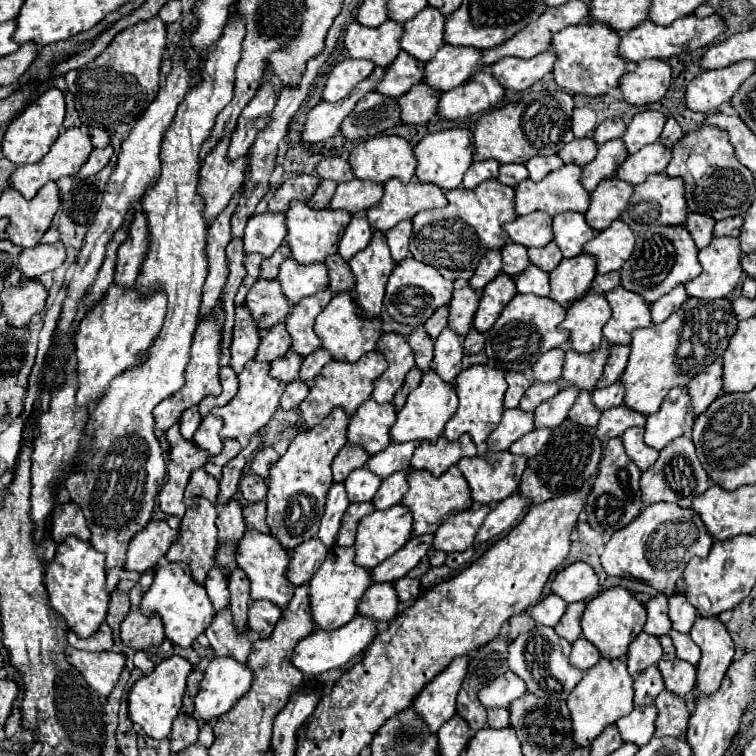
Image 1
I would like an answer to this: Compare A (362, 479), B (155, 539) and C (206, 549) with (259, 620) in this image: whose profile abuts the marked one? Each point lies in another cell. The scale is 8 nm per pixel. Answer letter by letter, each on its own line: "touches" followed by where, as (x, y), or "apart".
A: apart
B: apart
C: apart

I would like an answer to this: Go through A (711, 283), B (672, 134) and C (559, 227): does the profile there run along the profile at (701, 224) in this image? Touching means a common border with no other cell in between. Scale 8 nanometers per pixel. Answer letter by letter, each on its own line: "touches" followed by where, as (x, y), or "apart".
A: touches (707, 244)
B: apart
C: apart

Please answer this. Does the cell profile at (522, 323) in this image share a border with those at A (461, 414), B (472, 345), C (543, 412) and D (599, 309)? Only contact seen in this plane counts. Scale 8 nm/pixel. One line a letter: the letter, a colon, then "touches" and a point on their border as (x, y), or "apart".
A: touches (496, 367)
B: touches (484, 341)
C: apart
D: touches (565, 328)

